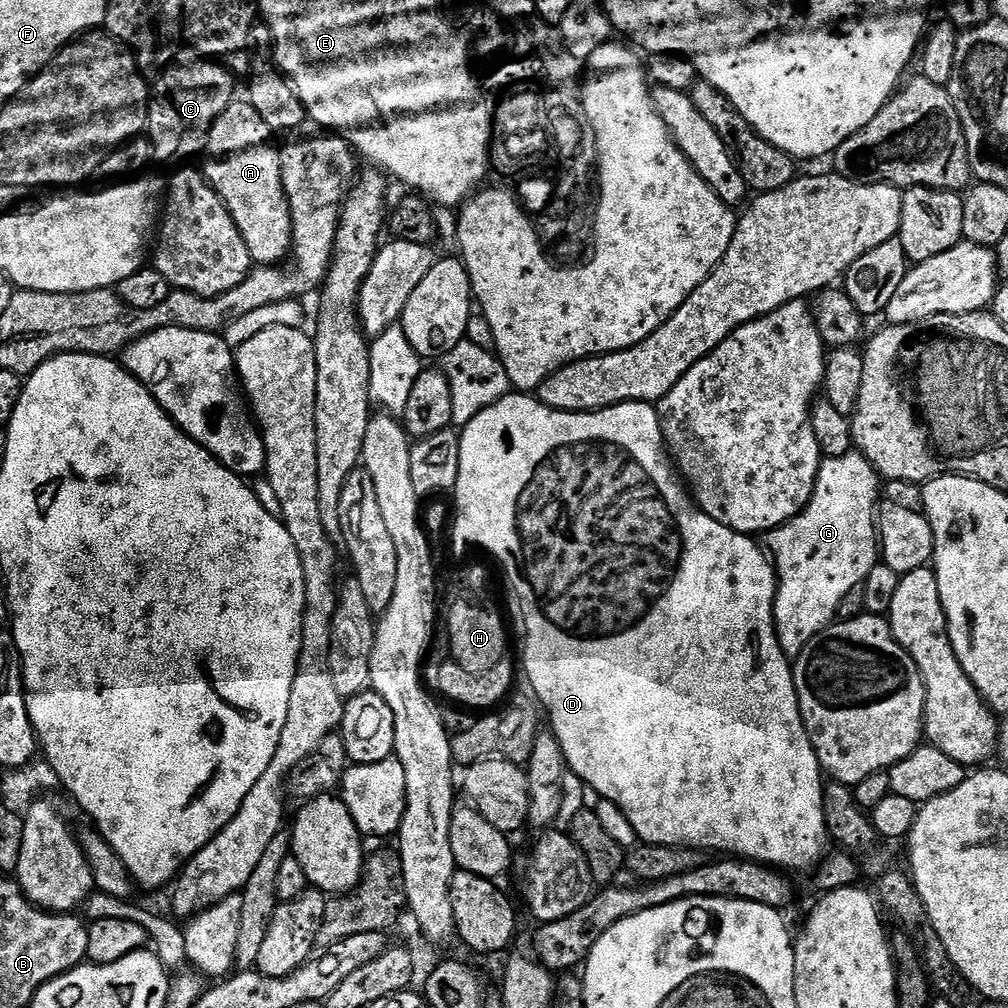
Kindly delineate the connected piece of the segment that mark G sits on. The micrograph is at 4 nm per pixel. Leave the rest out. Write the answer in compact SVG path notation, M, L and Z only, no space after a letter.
M853 450L844 456L825 457L807 506L792 520L767 533L766 548L776 569L776 637L789 658L800 656L804 647L837 619L839 603L844 596L854 587L864 584L871 568L878 563L875 517L881 492L881 477L861 452Z

